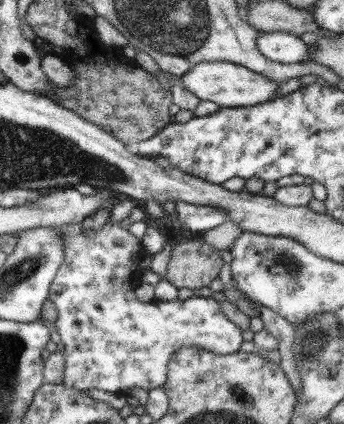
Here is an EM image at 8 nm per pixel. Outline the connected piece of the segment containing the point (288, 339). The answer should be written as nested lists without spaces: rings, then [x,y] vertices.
[[[254,303],[258,312],[260,312],[260,320],[263,322],[263,328],[272,335],[274,340],[278,341],[276,349],[279,352],[280,368],[286,375],[288,382],[292,389],[294,389],[295,399],[298,399],[300,395],[300,374],[294,366],[294,360],[292,360],[292,341],[294,341],[294,328],[286,322],[280,315],[272,312],[272,310]]]

